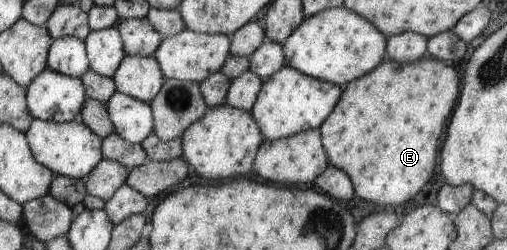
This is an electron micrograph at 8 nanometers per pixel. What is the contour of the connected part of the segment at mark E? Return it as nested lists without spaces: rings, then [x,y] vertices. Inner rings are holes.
[[[429,53],[411,63],[385,60],[376,69],[343,85],[345,95],[341,94],[341,103],[336,103],[337,111],[332,111],[318,130],[323,136],[324,150],[331,165],[347,173],[355,196],[375,203],[377,209],[387,209],[389,205],[403,206],[433,177],[441,135],[451,111],[455,111],[455,103],[459,103],[459,77],[451,65],[445,65],[445,61]]]

